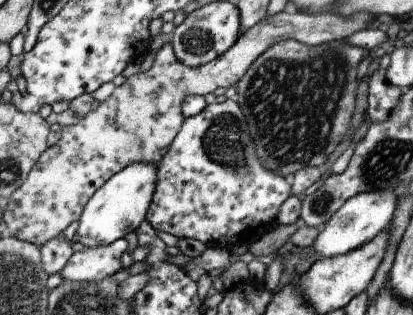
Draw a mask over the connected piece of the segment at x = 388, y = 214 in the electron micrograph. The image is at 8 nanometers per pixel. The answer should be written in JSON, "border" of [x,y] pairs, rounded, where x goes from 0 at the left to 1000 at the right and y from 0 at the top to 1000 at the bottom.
{"border":[[[949,597],[872,610],[847,622],[785,711],[755,768],[758,787],[777,819],[816,813],[872,775],[893,768],[910,743],[937,724],[959,657],[961,619]]]}

